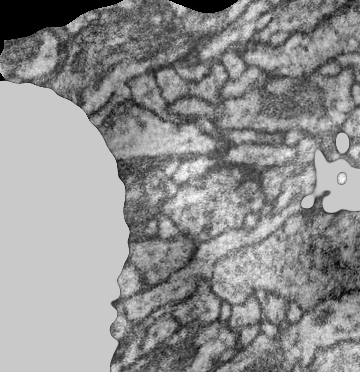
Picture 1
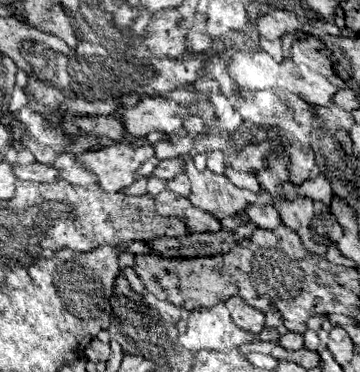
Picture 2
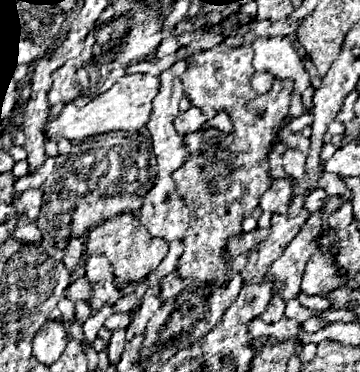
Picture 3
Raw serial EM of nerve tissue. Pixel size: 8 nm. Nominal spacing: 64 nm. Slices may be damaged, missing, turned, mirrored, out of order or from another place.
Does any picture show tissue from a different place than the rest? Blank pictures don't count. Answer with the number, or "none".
none

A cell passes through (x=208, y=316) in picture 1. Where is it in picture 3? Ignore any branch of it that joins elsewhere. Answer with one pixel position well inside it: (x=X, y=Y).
(x=221, y=183)

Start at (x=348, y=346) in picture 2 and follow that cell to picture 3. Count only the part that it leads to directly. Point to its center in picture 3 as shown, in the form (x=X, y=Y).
(x=49, y=343)

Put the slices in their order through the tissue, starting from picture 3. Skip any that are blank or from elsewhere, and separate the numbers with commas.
3, 1, 2

